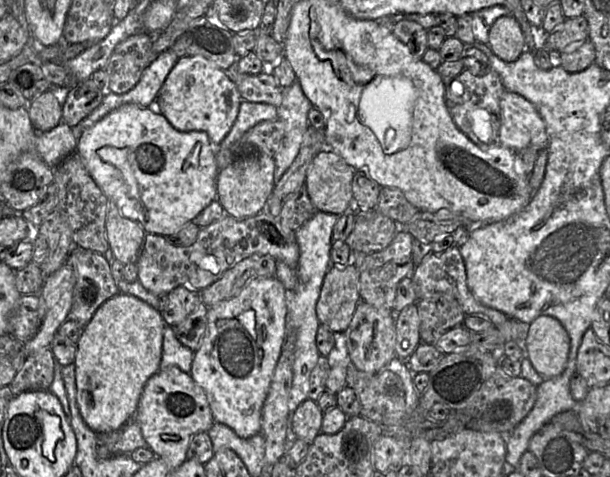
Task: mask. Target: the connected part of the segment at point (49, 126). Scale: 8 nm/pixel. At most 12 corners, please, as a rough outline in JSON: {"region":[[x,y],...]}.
{"region":[[51,90],[28,100],[33,127],[50,131],[63,122]]}

